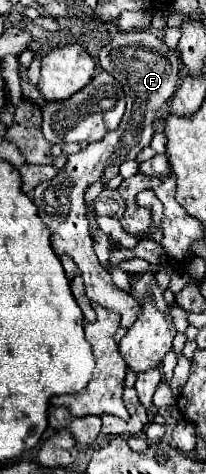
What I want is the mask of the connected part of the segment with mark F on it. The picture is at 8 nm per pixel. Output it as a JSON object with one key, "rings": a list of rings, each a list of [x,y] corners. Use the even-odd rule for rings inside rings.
{"rings":[[[134,30],[134,32],[116,32],[116,34],[112,36],[112,40],[100,50],[100,54],[98,54],[98,64],[100,64],[106,72],[110,72],[110,74],[122,84],[122,88],[124,88],[124,92],[126,92],[126,102],[128,102],[128,106],[126,106],[126,116],[122,118],[122,124],[118,126],[118,130],[108,132],[106,138],[102,138],[100,142],[88,144],[84,150],[80,150],[80,152],[76,152],[76,154],[70,154],[70,156],[68,156],[68,162],[66,162],[66,168],[64,168],[56,178],[38,184],[36,190],[34,190],[34,204],[38,204],[38,216],[42,218],[42,222],[44,222],[44,224],[50,228],[50,232],[52,232],[52,248],[54,248],[54,252],[56,252],[58,256],[62,256],[62,254],[72,256],[74,262],[76,262],[76,266],[78,266],[78,270],[82,272],[84,284],[86,284],[86,296],[88,296],[92,302],[98,302],[98,304],[102,304],[104,308],[110,308],[110,310],[118,312],[118,314],[122,316],[120,326],[128,328],[128,326],[132,326],[132,324],[136,322],[136,318],[140,316],[142,306],[140,306],[140,302],[138,302],[132,294],[120,290],[120,288],[112,282],[110,274],[100,266],[100,262],[98,262],[98,258],[96,258],[96,254],[94,254],[94,248],[92,248],[90,232],[88,232],[84,192],[86,192],[86,188],[88,188],[94,180],[98,180],[98,178],[102,176],[102,172],[104,172],[104,168],[106,168],[108,164],[116,164],[116,166],[118,166],[118,164],[122,164],[124,160],[134,160],[136,154],[138,154],[144,146],[150,146],[150,140],[152,140],[152,136],[154,136],[154,118],[156,118],[156,112],[172,98],[172,94],[174,94],[176,86],[178,86],[180,62],[178,52],[176,52],[176,50],[170,50],[156,34],[152,34],[152,32],[148,32],[148,30]]]}

